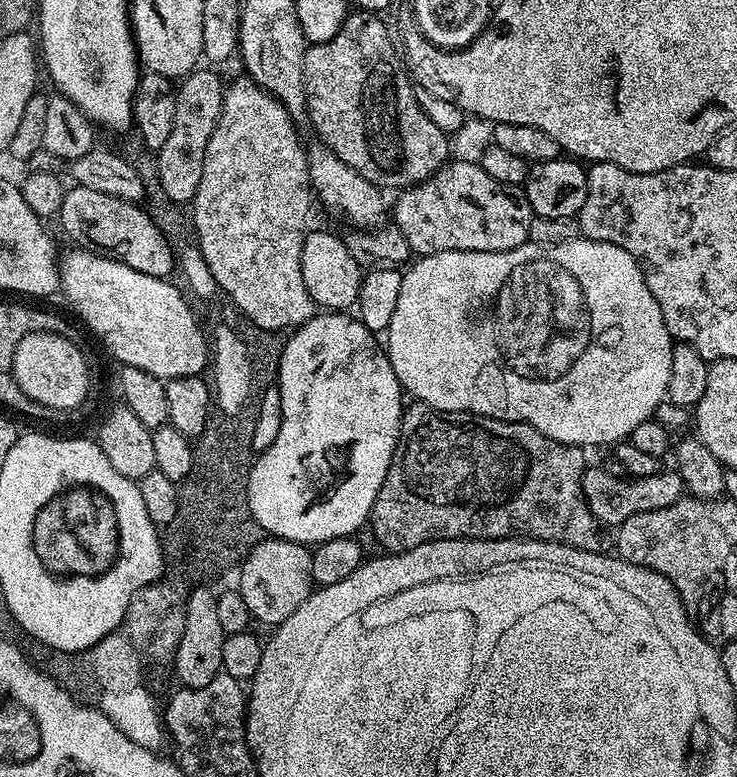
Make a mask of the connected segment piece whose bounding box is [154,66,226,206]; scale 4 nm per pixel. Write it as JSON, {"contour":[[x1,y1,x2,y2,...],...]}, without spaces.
{"contour":[[197,67,179,81,174,102,174,126,154,156,166,198,181,206,191,205,196,197,198,182,202,180,202,162,206,162,206,146,222,112,225,81,220,81,218,73,204,67]]}

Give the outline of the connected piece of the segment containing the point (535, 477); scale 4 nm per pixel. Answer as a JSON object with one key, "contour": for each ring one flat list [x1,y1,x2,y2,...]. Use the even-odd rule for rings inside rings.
{"contour":[[412,402,403,409,400,422,400,440,396,444,396,452,390,462,390,470,382,482,382,490,378,490,378,498,374,498,370,529,381,544,381,549,389,553,409,552,414,546,422,546,435,540,510,540,523,538,526,540,545,540,551,544,565,544,587,552,604,552,604,532,599,520,590,514,590,506,586,506,586,498,582,494,582,478,586,461,583,447,574,444,563,444,554,438,546,438,538,430,528,424,511,424,509,420,495,420,489,416,474,416,470,412,437,412,426,404]]}

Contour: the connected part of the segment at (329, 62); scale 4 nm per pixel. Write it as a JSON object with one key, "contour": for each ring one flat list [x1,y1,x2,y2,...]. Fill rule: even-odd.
{"contour":[[353,11,334,38,324,44,308,44,305,47,302,74,308,103,306,120,316,131,315,139,362,178,381,190,403,190,429,180,439,168,444,167,449,159,450,136,438,130,438,126,426,118,422,106,418,106,413,81,402,67,397,45,396,48,392,45,388,28,380,19,374,12]]}

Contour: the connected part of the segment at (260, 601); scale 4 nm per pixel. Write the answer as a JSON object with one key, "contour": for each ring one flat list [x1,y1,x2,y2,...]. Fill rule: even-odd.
{"contour":[[260,538,248,551,239,565,240,584,238,591,246,598,253,621,275,626,290,618,302,602,314,590,312,582,312,554,305,545,289,540]]}

